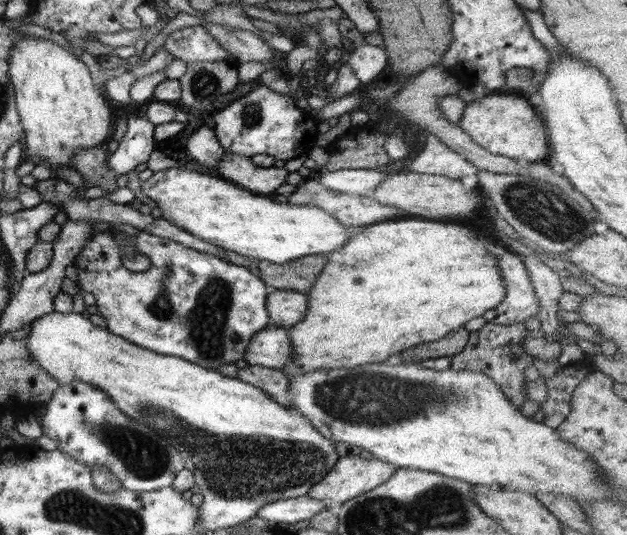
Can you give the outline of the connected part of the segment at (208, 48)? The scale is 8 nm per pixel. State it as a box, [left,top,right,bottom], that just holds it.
[160,26,232,63]

